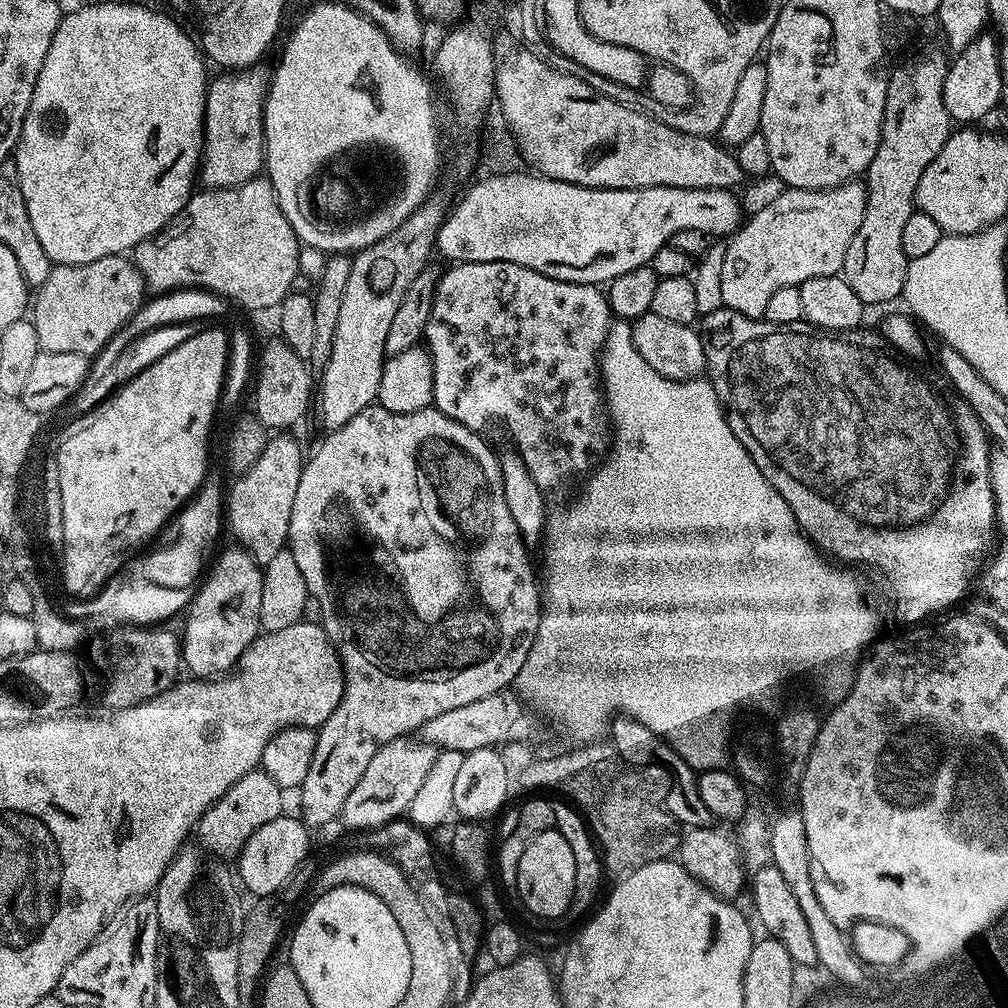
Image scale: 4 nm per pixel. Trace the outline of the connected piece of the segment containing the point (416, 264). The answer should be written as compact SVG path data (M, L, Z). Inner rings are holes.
M435 198L424 201L420 207L410 214L400 226L388 237L374 242L369 248L352 256L350 282L346 282L346 294L342 294L342 307L338 313L338 326L334 330L334 346L330 350L330 358L318 376L318 391L314 396L314 412L320 415L320 424L324 430L341 428L362 410L377 403L378 382L382 382L386 346L386 333L390 331L394 313L402 306L402 298L406 298L406 290L410 290L410 282L418 278L418 274L429 267L431 256L436 247L436 232L442 226L446 208Z

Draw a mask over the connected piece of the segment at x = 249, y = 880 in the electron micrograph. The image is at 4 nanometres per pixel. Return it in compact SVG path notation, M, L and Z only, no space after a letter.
M281 814L266 826L258 826L254 834L246 842L246 846L238 857L240 872L238 868L238 880L253 892L253 897L275 897L276 888L280 888L284 883L291 881L296 869L309 859L310 852L310 828L305 824L299 815L288 816Z

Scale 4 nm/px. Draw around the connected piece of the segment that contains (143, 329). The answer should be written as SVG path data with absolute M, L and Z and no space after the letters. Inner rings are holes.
M179 288L172 292L161 293L151 297L148 301L145 301L141 305L135 314L128 320L128 324L125 327L119 329L116 332L114 338L107 343L103 351L97 353L93 362L91 363L88 377L84 380L83 386L71 397L66 405L66 412L72 415L72 418L77 417L82 410L80 405L88 404L84 406L93 405L96 401L96 391L107 385L107 382L111 379L113 367L118 361L120 354L122 354L131 342L137 337L148 333L156 327L162 327L170 324L183 324L183 322L202 322L204 318L210 318L212 316L222 315L227 308L230 308L229 303L223 297L216 293L208 292L199 288Z

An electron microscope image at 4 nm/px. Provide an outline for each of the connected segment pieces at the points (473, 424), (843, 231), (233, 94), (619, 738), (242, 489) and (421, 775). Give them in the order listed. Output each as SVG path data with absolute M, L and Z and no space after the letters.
M470 262L452 264L449 269L449 272L445 271L436 283L434 302L426 322L423 339L434 366L434 394L432 395L434 407L442 414L446 414L446 418L454 418L454 422L462 422L462 426L478 433L483 433L487 424L501 424L512 435L514 446L512 448L515 454L520 456L526 470L540 489L560 488L575 476L583 477L591 473L610 451L610 424L606 419L600 375L600 353L604 350L608 330L614 323L612 307L608 304L607 295L597 285L558 282L558 278L546 278L546 274L538 274L538 270L530 270L514 262Z
M859 179L848 180L844 184L839 184L833 188L823 188L822 190L802 190L801 188L785 187L782 194L770 206L758 210L758 214L748 216L736 229L734 235L727 241L728 249L724 252L724 257L720 260L720 300L719 303L725 308L734 310L743 316L753 318L763 317L766 310L766 302L770 302L770 297L777 290L782 290L782 286L798 286L810 278L822 278L823 276L837 275L843 269L846 250L850 250L850 242L854 242L854 234L858 234L858 226L862 226L862 218L866 214L866 198L868 189Z
M264 66L228 70L209 83L204 107L204 152L198 169L199 183L205 189L242 186L261 175L265 167L264 103L269 83L270 72Z
M620 714L611 721L610 735L611 747L615 748L617 754L633 766L654 766L657 763L670 776L671 786L664 800L664 807L673 816L677 823L687 827L709 827L712 817L706 810L697 793L697 775L688 761L677 754L672 745L666 743L656 732L651 732L642 722L633 720L631 717Z
M276 434L267 441L265 449L247 473L237 475L232 489L226 492L226 528L236 535L235 543L263 566L274 554L285 551L290 530L290 514L294 497L306 463L306 452L300 449L292 434Z
M400 737L391 740L375 752L343 804L340 815L343 823L348 820L380 820L384 825L407 813L409 806L419 799L418 789L431 777L439 751L435 745L412 739Z

